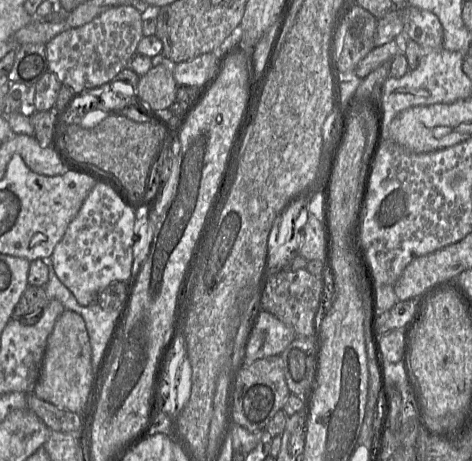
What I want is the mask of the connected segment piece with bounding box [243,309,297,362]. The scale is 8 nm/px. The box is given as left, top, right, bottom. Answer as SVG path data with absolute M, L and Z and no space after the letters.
M261 309L248 337L243 362L280 355L296 338L291 327L268 311Z

